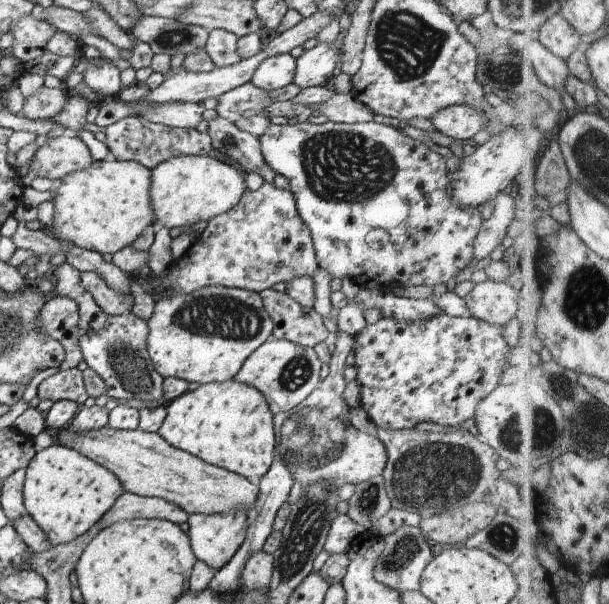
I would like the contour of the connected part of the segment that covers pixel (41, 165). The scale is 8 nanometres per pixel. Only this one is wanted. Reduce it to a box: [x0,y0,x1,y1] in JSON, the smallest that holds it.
[27,133,92,182]

